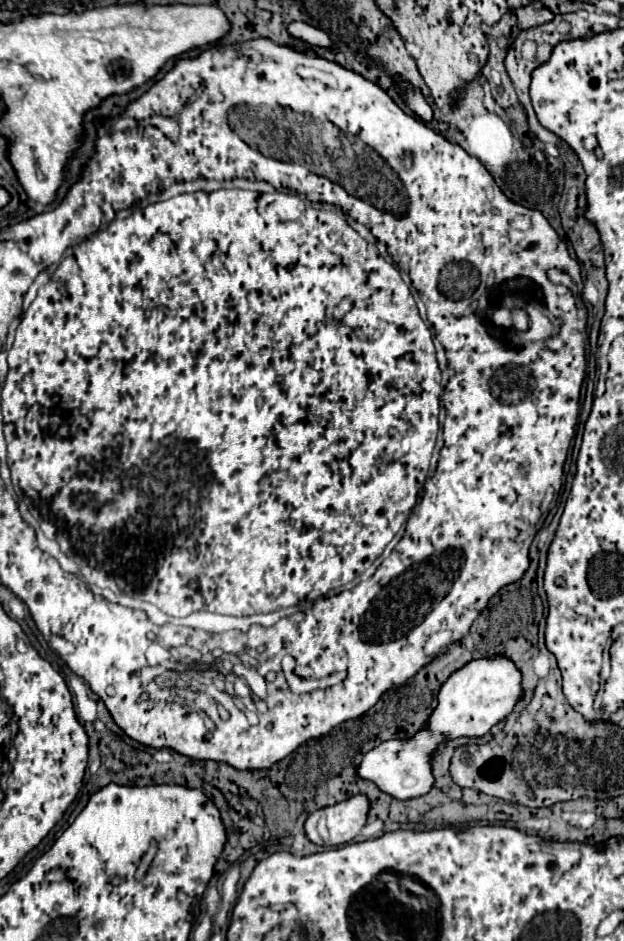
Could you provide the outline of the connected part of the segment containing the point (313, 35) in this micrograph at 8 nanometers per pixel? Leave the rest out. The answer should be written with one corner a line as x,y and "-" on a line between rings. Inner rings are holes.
294,21
294,23
290,23
290,25
288,25
288,33
290,33
290,37
302,41
304,45
334,49
334,39
330,37
330,33
326,33
324,29
314,27
314,25
308,25
308,23
304,23
304,21

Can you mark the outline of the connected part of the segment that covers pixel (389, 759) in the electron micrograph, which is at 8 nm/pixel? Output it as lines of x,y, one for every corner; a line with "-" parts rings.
506,657
470,661
442,685
438,693
438,707
430,715
428,727
418,731
408,741
384,741
372,751
368,751
360,763
358,775
368,781
374,781
384,793
402,801
428,793
434,783
430,769
430,753
436,749
436,745
442,739
486,735
490,727
504,719
520,699
520,679
520,671

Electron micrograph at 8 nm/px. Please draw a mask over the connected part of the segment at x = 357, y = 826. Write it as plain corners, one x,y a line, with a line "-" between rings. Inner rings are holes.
354,795
346,801
340,801
336,805
324,807
314,811
306,819
306,835
312,843
316,845
328,845
328,847
338,847
344,843
350,843
366,825
370,801
366,795
-
326,819
328,827
328,839
324,841
318,833
318,821

